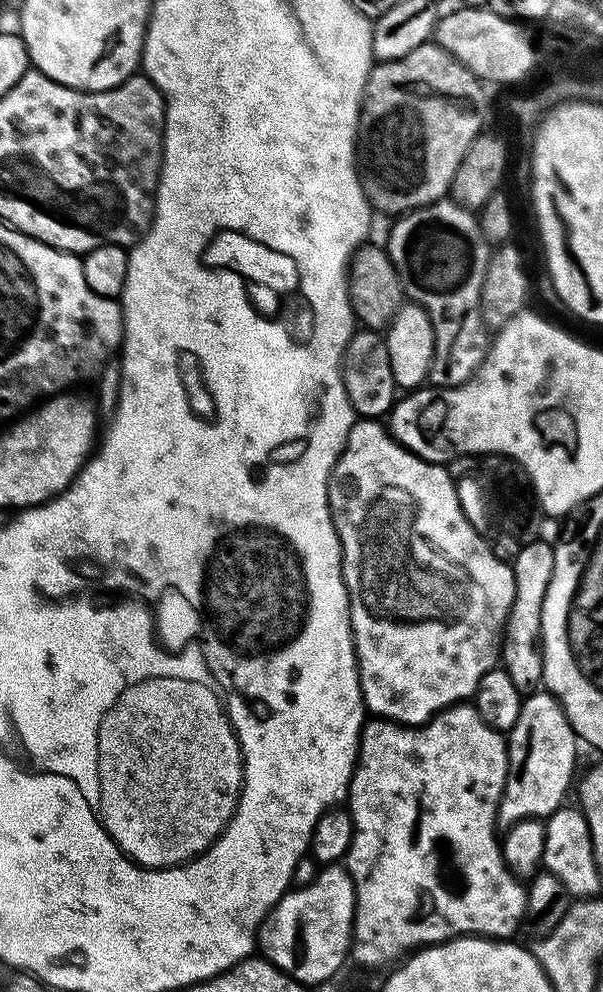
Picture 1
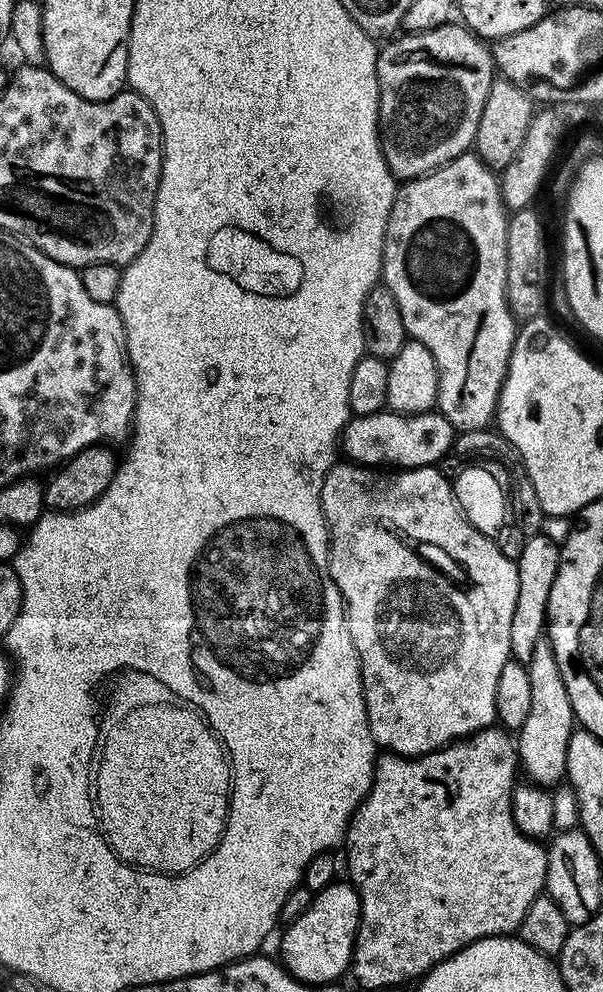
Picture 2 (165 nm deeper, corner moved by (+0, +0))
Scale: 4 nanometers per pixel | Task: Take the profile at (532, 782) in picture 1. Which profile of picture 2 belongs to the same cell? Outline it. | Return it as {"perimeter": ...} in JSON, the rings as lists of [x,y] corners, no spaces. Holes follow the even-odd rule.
{"perimeter":[[[542,638],[538,646],[534,646],[532,660],[527,665],[530,674],[530,715],[518,729],[518,764],[531,783],[556,786],[566,776],[566,750],[574,731],[570,698],[566,694],[566,682],[562,682],[554,650],[547,639]]]}

